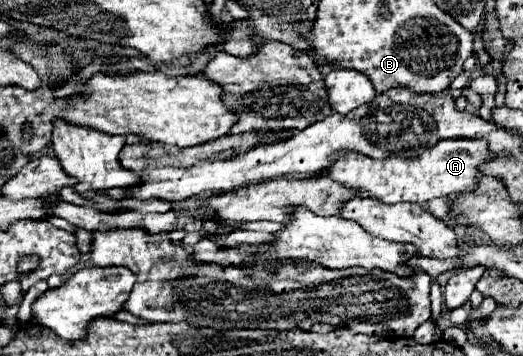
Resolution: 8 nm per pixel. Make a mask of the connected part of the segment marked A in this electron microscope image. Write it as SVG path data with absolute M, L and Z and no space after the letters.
M449 138L449 140L439 140L435 146L413 158L389 156L383 160L375 160L365 154L357 154L355 150L339 152L325 170L325 174L331 180L339 182L341 186L347 186L361 196L371 196L385 204L395 204L395 202L427 204L433 198L473 190L473 186L481 176L477 172L477 166L487 158L491 158L487 142Z

